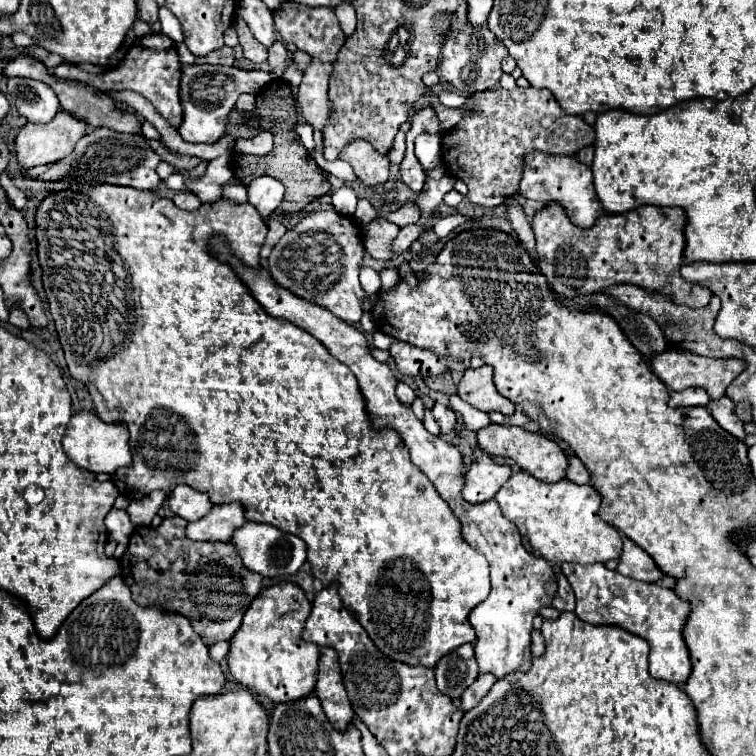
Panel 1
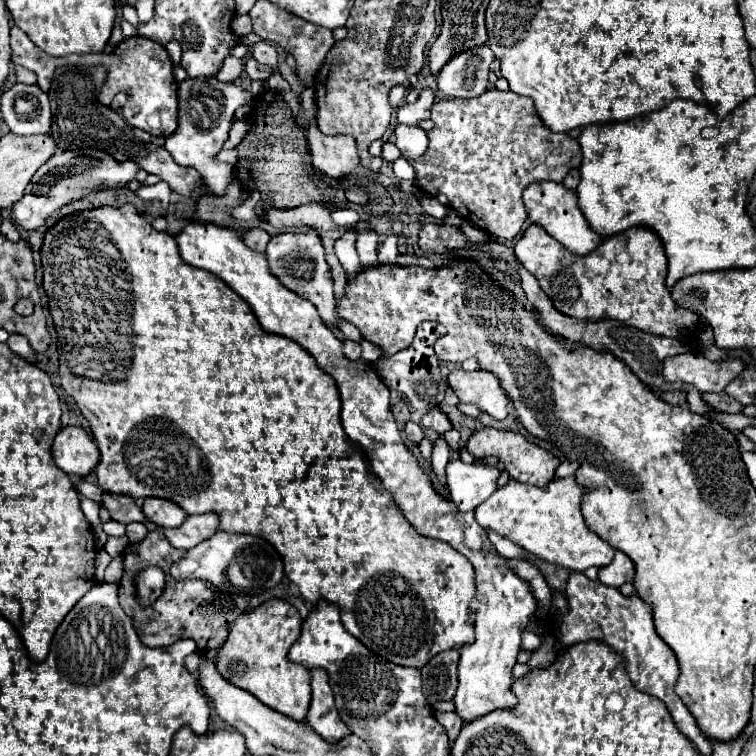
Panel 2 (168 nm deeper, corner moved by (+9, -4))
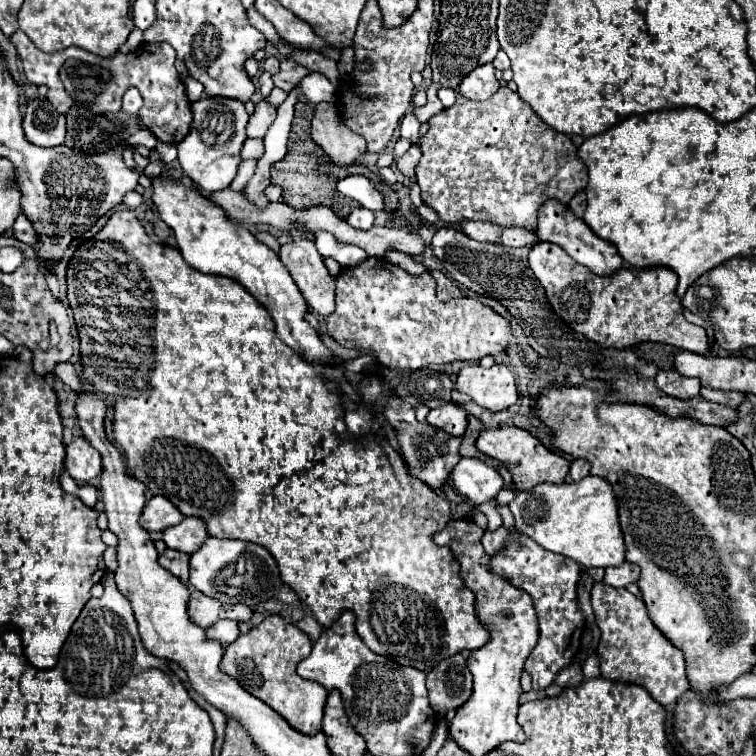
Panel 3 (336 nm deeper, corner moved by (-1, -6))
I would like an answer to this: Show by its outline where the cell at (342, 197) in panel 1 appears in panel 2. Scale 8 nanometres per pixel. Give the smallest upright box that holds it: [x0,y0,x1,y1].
[330,208,360,226]

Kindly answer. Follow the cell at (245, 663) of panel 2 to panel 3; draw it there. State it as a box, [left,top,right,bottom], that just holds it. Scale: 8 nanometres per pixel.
[220,616,328,734]

